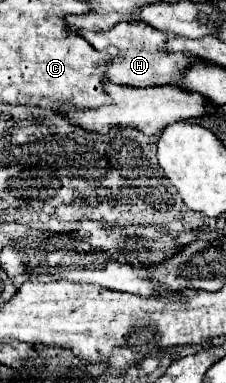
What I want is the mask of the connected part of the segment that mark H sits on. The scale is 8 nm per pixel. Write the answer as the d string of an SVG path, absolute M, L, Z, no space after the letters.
M120 22L108 32L90 32L90 30L78 30L80 36L84 36L96 50L104 50L108 46L118 48L118 56L106 64L106 78L114 84L126 84L126 86L162 86L170 84L170 78L182 70L182 66L188 66L194 62L194 58L186 58L186 54L166 54L162 50L168 34L162 30L154 30L152 26L146 26L144 22Z

